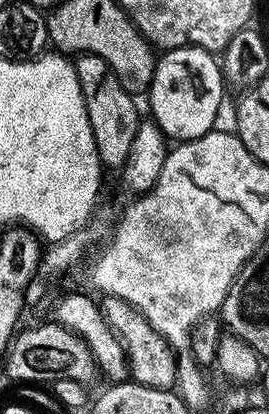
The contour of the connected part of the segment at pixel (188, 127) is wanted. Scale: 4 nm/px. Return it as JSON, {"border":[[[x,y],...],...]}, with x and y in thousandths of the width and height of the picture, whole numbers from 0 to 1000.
{"border":[[[699,109],[684,118],[621,121],[584,145],[565,205],[543,227],[550,254],[565,261],[561,290],[628,338],[665,345],[747,333],[799,309],[803,280],[833,244],[833,215],[840,198],[822,150],[770,118]]]}

